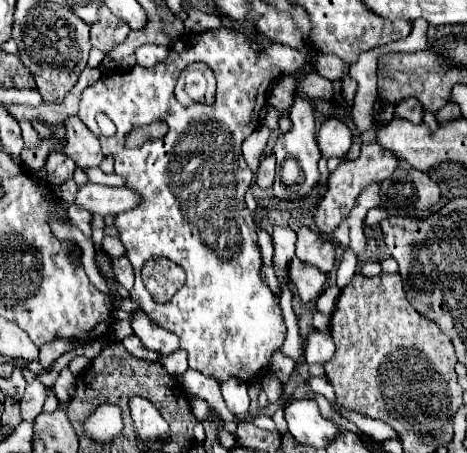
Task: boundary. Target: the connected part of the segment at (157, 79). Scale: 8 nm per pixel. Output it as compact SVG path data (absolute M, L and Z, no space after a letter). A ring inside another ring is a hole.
M219 27L197 35L187 35L187 39L179 39L173 43L171 53L163 65L141 67L135 65L127 71L113 69L105 73L97 83L87 87L81 95L79 119L99 137L103 153L115 157L115 173L127 179L127 187L135 189L141 195L141 205L133 211L121 213L115 219L115 227L119 229L119 239L127 249L127 259L135 269L135 287L131 289L131 301L139 303L141 309L165 329L171 329L181 339L181 349L189 353L189 367L213 377L217 381L227 381L237 377L241 381L257 379L267 365L271 363L271 355L281 351L287 327L283 323L283 313L277 295L265 285L261 279L261 249L257 243L257 227L253 223L253 215L247 211L243 195L253 181L253 173L247 167L241 143L259 127L259 113L267 105L267 91L277 75L291 75L309 65L307 53L293 49L289 45L271 41L263 33L255 31L253 35L245 35L237 29ZM257 43L261 49L253 49ZM191 61L203 61L217 79L217 99L211 105L191 105L183 107L175 99L175 83L183 67ZM97 113L105 113L115 125L117 133L113 137L105 137L99 131L95 121ZM153 121L165 121L169 125L169 133L157 141L147 141L139 149L129 149L125 145L127 135L133 127L143 127ZM151 255L161 255L181 265L187 273L187 283L181 287L169 303L155 303L145 285L141 283L141 267Z

